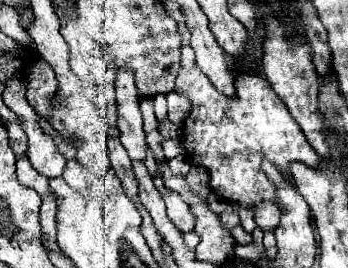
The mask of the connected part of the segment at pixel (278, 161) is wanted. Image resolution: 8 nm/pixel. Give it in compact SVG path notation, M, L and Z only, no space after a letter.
M180 69L176 93L192 101L192 113L182 125L182 137L188 157L196 165L204 165L210 173L210 187L222 199L244 207L272 201L284 213L284 205L276 197L276 185L262 171L262 159L274 163L280 175L290 183L290 163L300 161L312 169L320 169L320 157L308 145L300 125L292 119L286 105L272 93L272 87L256 71L236 71L236 97L216 93L208 77L200 69Z

